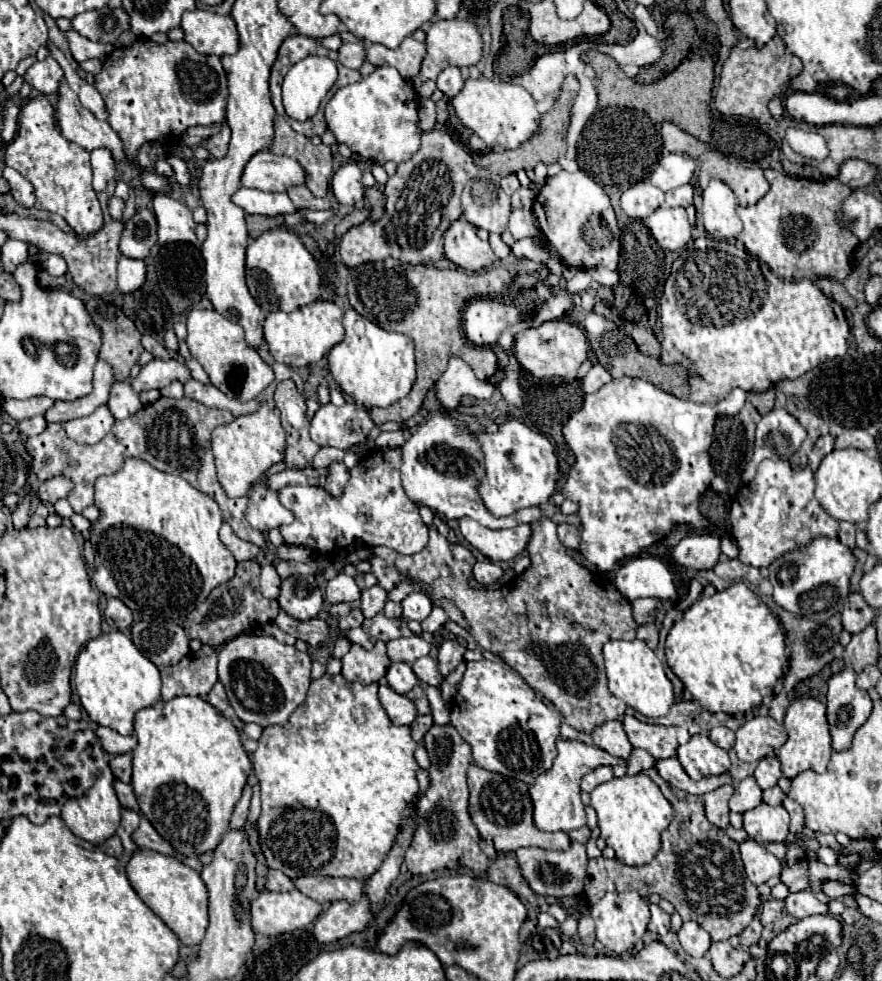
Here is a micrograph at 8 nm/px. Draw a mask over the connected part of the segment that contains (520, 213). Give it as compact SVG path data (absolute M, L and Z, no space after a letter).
M513 209L509 215L509 231L515 239L537 237L541 233L531 209Z

